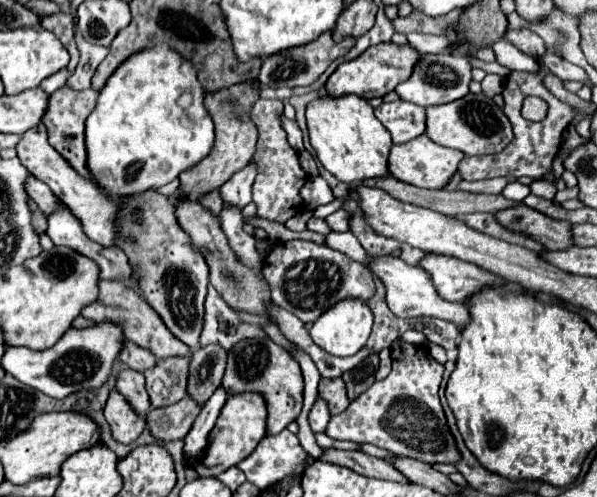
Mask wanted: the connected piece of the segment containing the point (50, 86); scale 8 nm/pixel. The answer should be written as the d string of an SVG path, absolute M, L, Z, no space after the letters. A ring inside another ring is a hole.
M62 69L62 71L58 71L58 73L54 73L54 75L50 75L48 79L44 79L42 83L40 83L40 89L44 89L48 95L50 93L54 93L58 87L62 87L64 83L66 83L66 79L70 77L70 73L66 71L66 69Z

